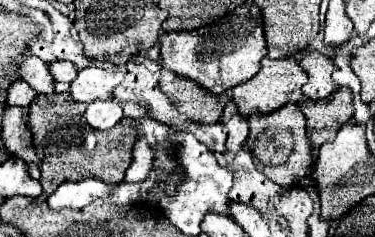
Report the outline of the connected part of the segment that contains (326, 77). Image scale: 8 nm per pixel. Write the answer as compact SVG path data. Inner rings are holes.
M318 51L304 53L300 67L308 73L308 83L302 87L304 95L308 99L322 99L328 97L332 91L336 91L334 79L332 79L332 57Z

